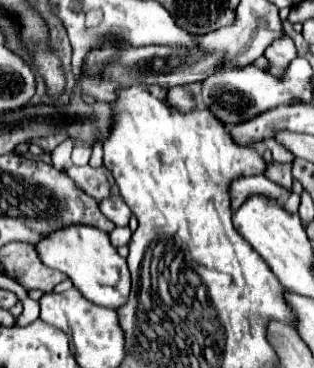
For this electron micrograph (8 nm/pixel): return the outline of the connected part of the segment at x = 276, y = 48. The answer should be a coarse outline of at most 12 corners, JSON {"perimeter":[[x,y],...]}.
{"perimeter":[[290,37],[276,39],[264,53],[270,73],[282,77],[298,57]]}

